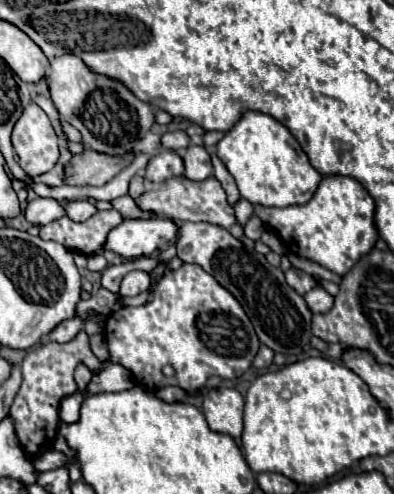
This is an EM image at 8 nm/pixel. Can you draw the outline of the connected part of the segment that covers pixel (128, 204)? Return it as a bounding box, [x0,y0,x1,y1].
[113,196,159,218]

